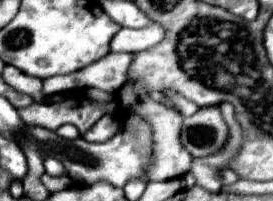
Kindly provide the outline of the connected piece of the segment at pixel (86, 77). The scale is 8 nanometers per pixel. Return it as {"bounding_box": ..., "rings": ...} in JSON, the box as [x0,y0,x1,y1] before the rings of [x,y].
{"bounding_box":[45,52,133,94],"rings":[[[109,52],[101,60],[65,74],[65,76],[51,76],[45,80],[45,94],[57,94],[65,90],[75,90],[75,88],[99,88],[103,92],[115,94],[127,80],[127,70],[133,60],[133,54],[115,54]]]}

